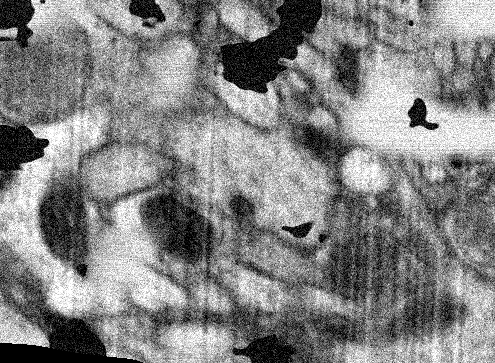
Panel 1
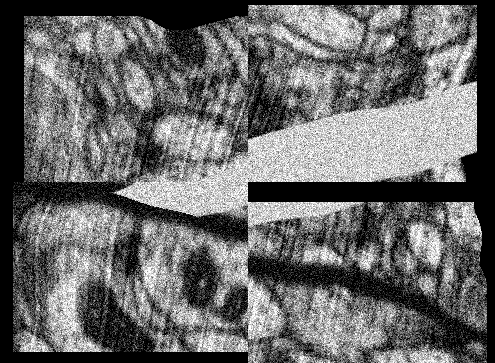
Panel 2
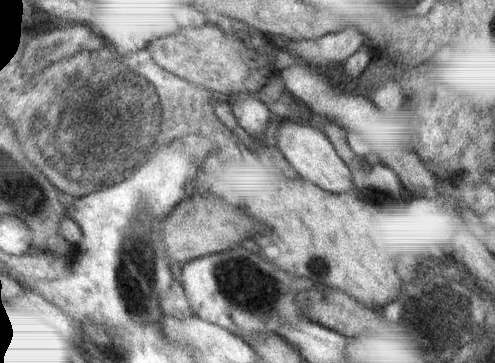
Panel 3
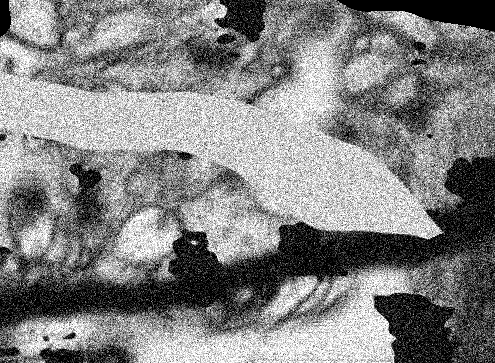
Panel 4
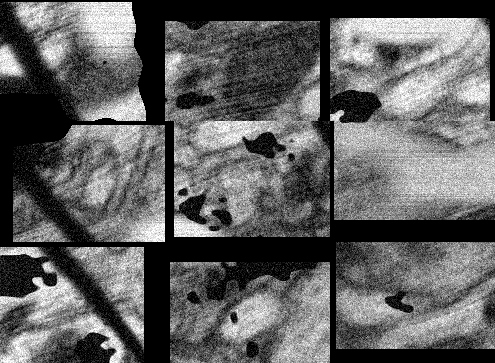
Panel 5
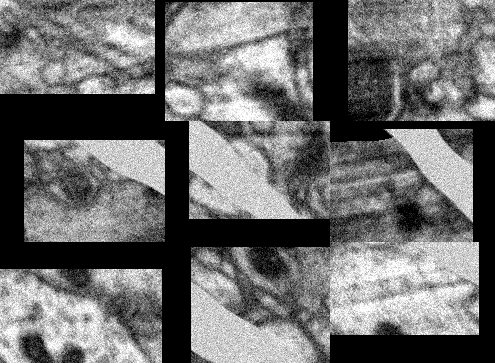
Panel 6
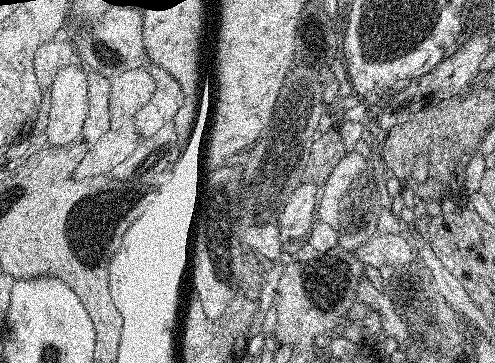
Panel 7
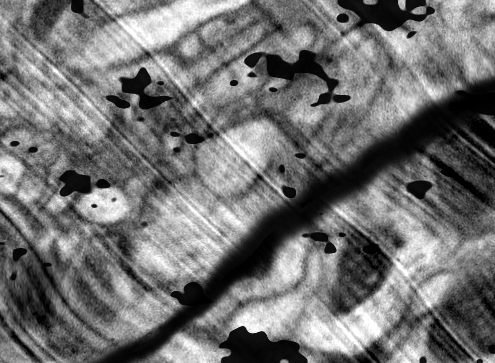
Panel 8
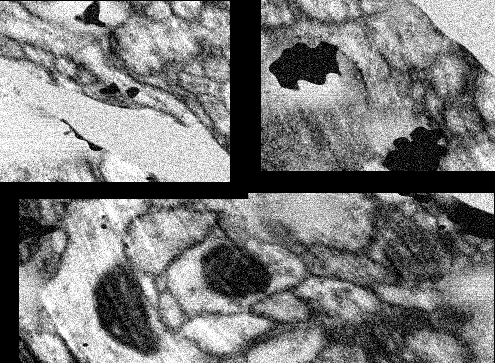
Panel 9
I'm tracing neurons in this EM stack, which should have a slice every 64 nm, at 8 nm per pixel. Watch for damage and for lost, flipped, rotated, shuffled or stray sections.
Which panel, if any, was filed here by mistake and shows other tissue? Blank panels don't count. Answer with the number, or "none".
7

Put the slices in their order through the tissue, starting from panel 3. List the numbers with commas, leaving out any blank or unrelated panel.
3, 1, 9, 8, 5, 2, 4, 6

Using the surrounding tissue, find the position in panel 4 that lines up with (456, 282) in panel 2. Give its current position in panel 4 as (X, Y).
(6, 268)

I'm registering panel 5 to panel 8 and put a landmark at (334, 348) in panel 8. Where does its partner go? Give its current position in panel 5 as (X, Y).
(6, 73)

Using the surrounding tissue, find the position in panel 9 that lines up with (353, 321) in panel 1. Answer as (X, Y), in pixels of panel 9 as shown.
(417, 310)

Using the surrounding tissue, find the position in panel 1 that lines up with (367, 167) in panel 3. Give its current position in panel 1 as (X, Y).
(307, 107)

